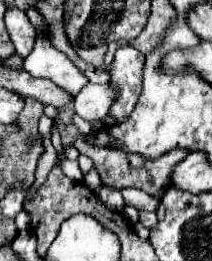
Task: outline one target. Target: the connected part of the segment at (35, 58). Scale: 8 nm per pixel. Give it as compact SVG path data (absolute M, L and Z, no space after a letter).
M37 38L35 48L25 58L23 66L32 76L47 78L73 96L89 83L77 66L64 53L53 48L47 38Z

